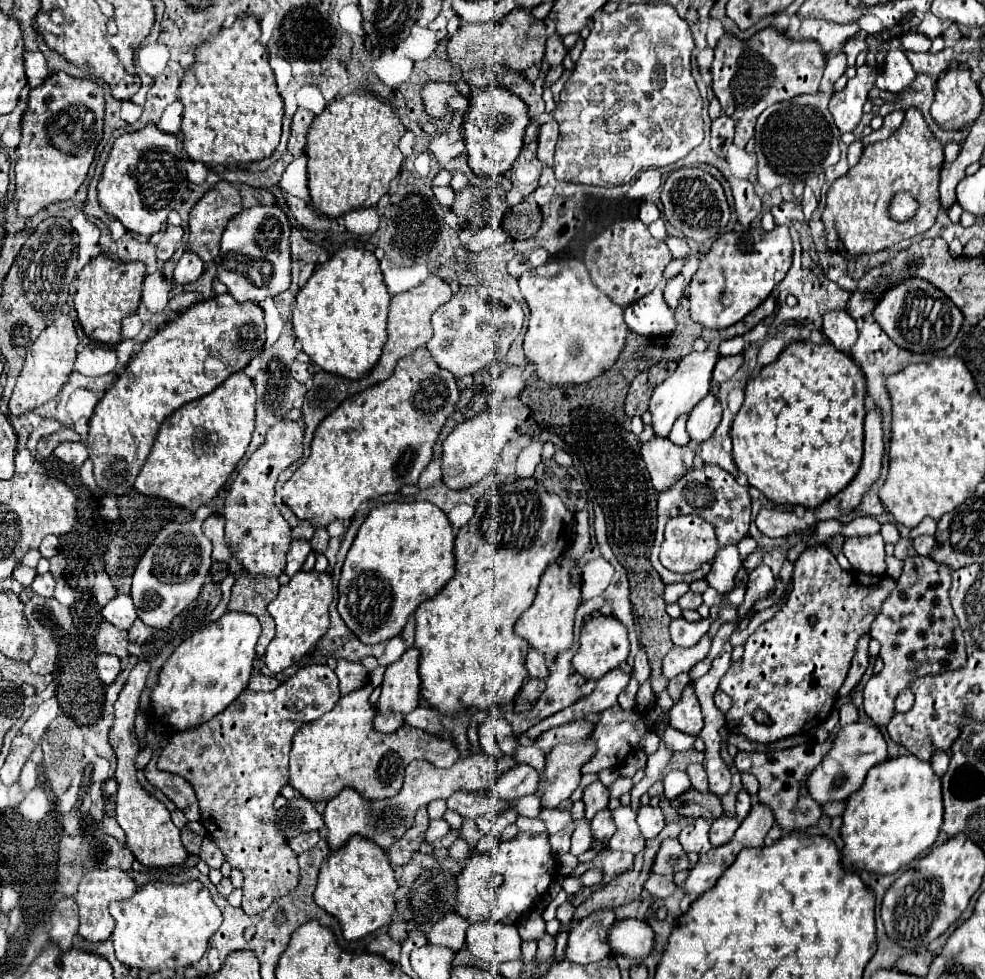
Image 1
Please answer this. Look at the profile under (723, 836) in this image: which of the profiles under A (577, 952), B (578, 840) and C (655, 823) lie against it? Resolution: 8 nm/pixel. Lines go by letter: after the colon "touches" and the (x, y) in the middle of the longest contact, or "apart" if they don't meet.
A: apart
B: apart
C: apart

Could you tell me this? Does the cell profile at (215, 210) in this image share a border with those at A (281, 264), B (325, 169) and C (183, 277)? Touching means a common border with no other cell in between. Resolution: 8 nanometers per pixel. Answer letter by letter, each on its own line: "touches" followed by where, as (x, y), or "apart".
A: touches (223, 233)
B: apart
C: touches (197, 256)

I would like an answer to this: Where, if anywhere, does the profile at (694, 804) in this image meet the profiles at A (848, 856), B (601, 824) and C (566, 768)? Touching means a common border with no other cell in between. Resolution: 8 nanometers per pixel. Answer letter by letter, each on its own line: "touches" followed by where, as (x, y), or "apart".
A: apart
B: apart
C: apart

